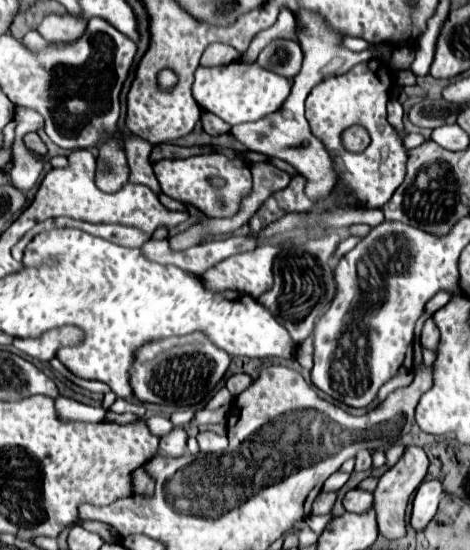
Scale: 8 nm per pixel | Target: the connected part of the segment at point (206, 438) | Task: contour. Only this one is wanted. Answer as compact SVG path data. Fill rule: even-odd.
M207 431L207 433L199 433L199 435L197 435L197 441L199 441L199 449L201 449L201 453L221 455L221 453L227 451L227 437L215 435L215 433L211 433L211 431Z

